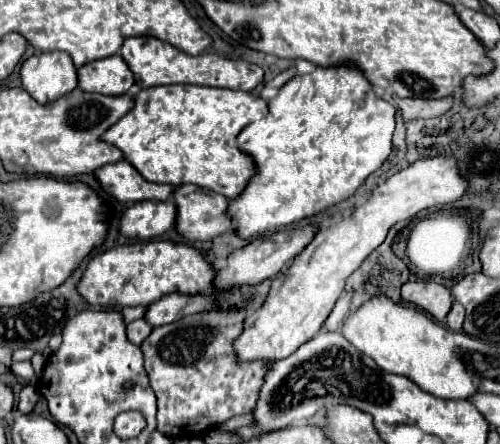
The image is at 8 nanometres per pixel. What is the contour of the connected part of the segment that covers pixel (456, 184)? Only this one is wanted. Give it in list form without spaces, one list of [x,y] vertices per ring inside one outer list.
[[[433,156],[433,158],[417,160],[409,168],[393,174],[389,180],[385,180],[383,184],[379,184],[375,188],[373,196],[363,206],[355,208],[351,216],[343,218],[335,226],[331,226],[327,230],[321,230],[315,236],[315,240],[293,260],[291,268],[283,276],[277,276],[273,280],[273,286],[269,290],[267,302],[257,312],[253,312],[249,318],[245,318],[243,332],[235,340],[235,356],[237,356],[237,362],[255,362],[255,360],[277,362],[277,360],[283,360],[283,358],[291,356],[301,344],[305,344],[307,340],[311,340],[321,330],[323,322],[327,320],[327,316],[333,310],[335,300],[343,292],[343,284],[345,284],[347,276],[351,272],[355,272],[359,268],[359,264],[385,240],[385,234],[387,234],[387,230],[393,224],[397,224],[401,220],[409,220],[409,218],[413,218],[421,210],[457,202],[467,192],[469,192],[469,182],[461,176],[459,164],[457,164],[457,158],[455,156],[449,156],[449,158],[447,156]]]

